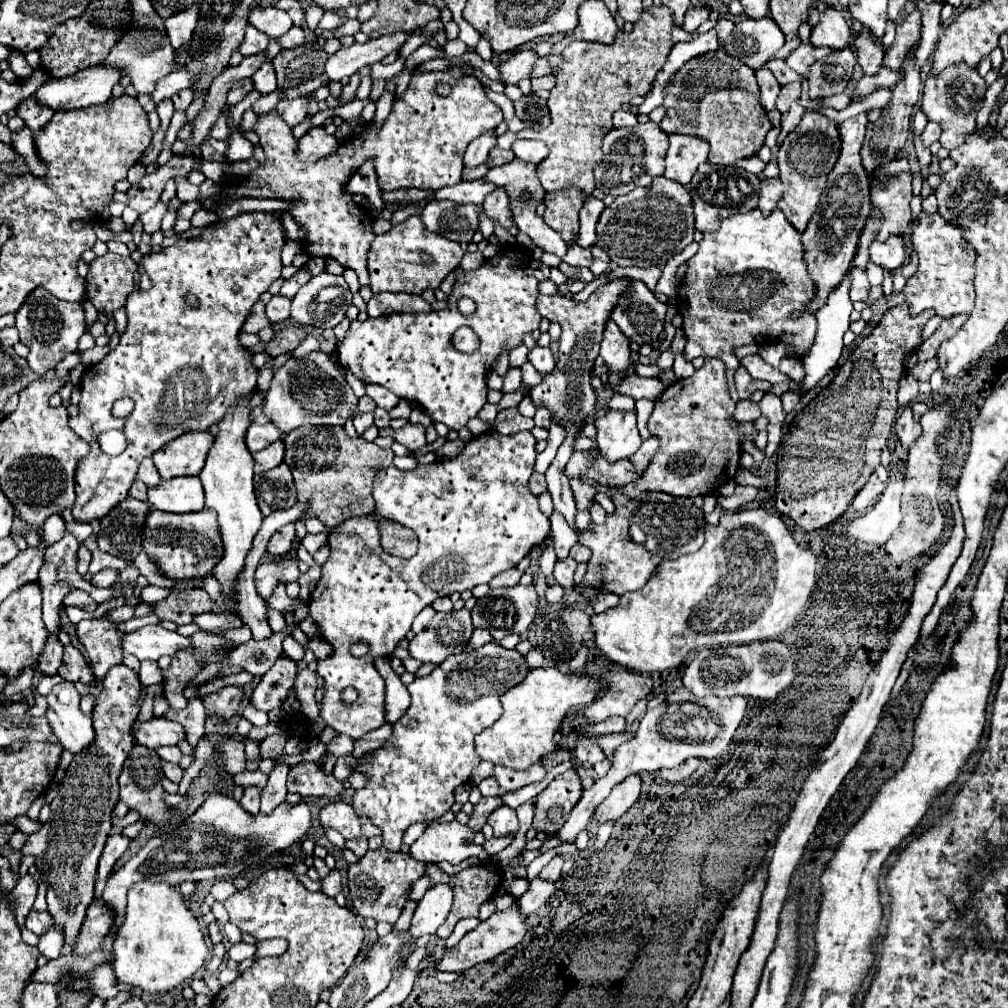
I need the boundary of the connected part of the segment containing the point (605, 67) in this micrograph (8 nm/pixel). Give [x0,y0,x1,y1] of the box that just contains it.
[523,5,675,195]

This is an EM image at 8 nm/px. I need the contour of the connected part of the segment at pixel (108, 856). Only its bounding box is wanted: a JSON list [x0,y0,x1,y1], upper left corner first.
[99,835,129,879]

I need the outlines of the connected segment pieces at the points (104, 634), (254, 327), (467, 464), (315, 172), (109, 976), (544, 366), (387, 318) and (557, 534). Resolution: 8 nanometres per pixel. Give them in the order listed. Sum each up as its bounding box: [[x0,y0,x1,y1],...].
[[75,619,123,681],[241,301,269,333],[309,429,549,739],[234,71,501,287],[69,963,125,999],[529,345,555,375],[337,247,541,429],[551,511,577,559]]

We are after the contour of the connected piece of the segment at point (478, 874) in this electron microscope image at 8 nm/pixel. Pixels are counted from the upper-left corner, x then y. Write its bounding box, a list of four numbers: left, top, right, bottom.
[425,863,503,939]

